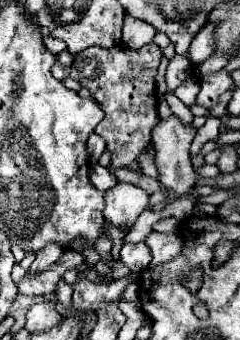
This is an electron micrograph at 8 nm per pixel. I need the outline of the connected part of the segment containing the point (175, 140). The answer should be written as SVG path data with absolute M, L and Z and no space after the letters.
M171 116L165 122L159 122L153 128L153 144L157 148L155 154L155 166L159 170L159 182L167 188L167 192L181 196L183 192L189 192L197 184L197 174L189 162L189 146L195 138L195 128L183 126L175 116Z

